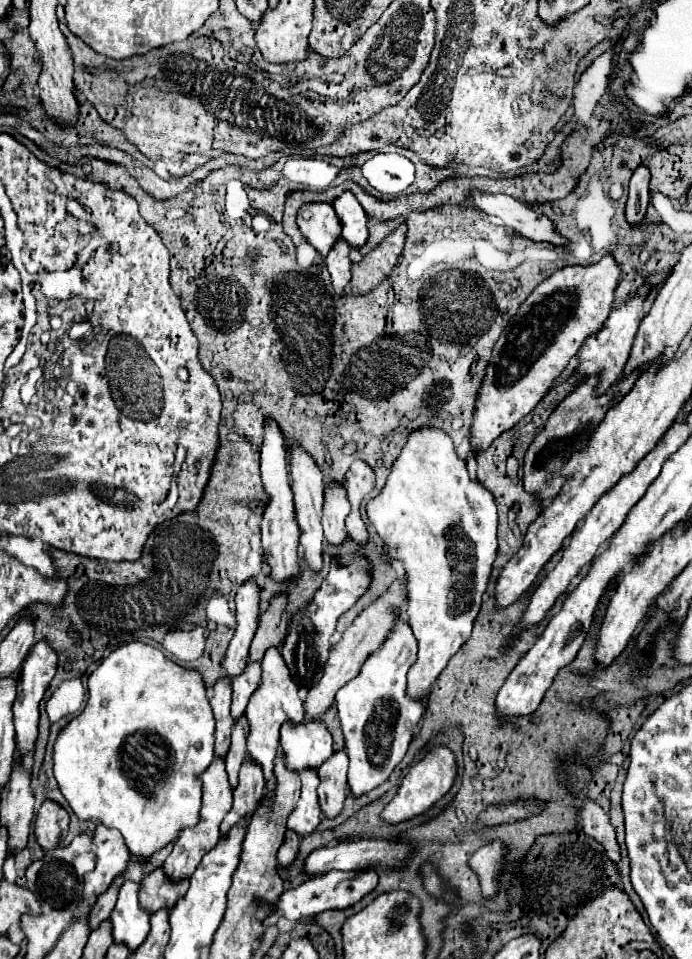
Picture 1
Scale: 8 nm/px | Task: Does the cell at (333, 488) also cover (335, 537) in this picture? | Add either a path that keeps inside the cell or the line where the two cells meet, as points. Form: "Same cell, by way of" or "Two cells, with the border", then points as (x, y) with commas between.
Same cell, by way of (333, 513)

